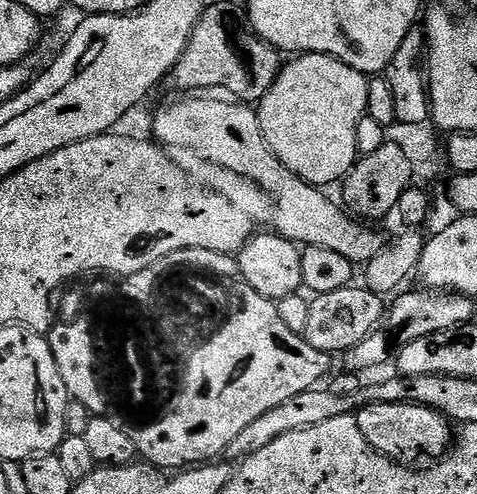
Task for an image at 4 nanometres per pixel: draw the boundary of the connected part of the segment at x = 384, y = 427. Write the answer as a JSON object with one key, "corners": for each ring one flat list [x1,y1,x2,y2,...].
{"corners":[[376,403,375,405,363,405,361,409,357,410,356,416,360,431,364,431,364,439,368,439,370,446,372,446,377,453,383,453,386,457,391,457,393,461,397,461,399,463,414,463,417,462,414,461,417,457,434,457,430,459,441,458,452,445,452,433,450,437,450,428,452,428,451,422,443,415,443,413,437,413,434,409,429,409,423,405,409,405,408,403]]}

